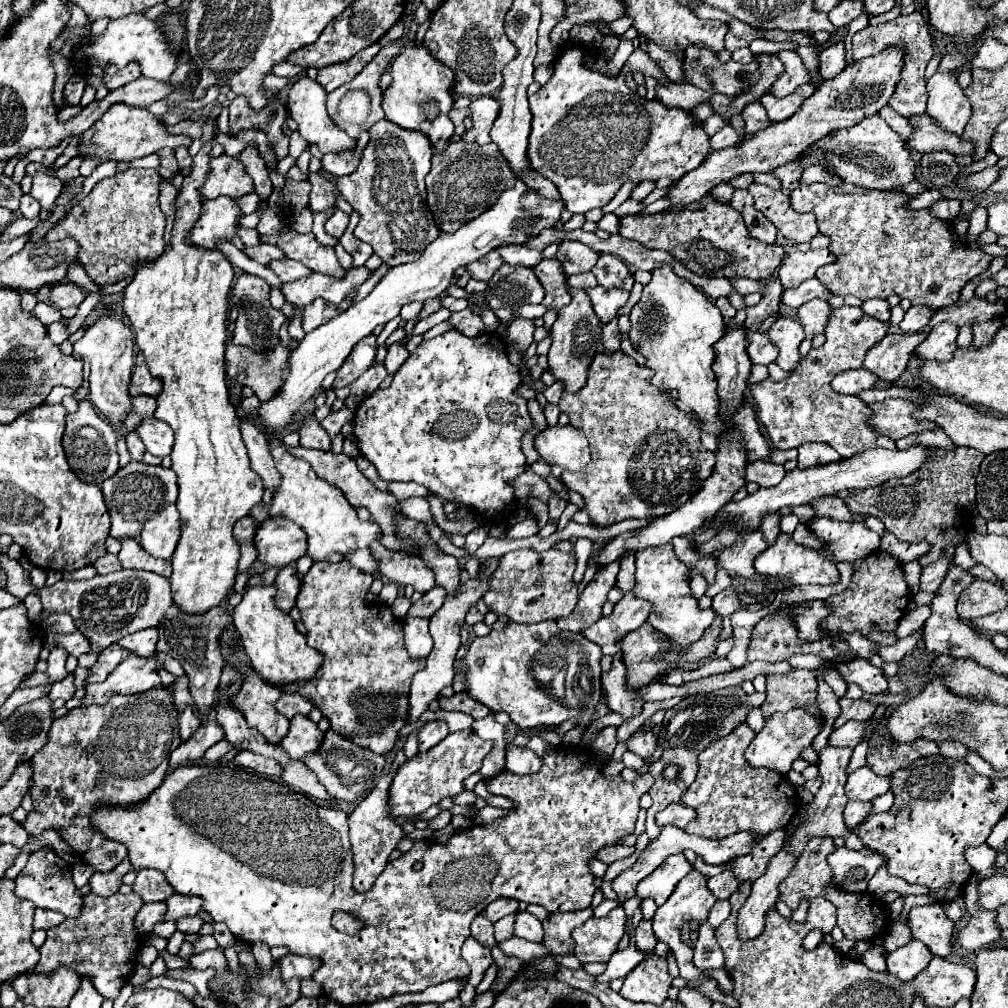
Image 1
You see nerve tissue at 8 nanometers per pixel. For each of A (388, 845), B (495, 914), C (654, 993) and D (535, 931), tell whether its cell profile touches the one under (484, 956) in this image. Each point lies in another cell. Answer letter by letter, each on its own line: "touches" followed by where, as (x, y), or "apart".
A: apart
B: apart
C: apart
D: apart

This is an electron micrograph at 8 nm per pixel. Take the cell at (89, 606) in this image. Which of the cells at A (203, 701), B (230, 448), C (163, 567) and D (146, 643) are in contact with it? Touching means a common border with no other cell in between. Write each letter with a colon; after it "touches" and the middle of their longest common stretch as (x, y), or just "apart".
A: touches (164, 614)
B: touches (170, 591)
C: touches (147, 571)
D: touches (135, 631)

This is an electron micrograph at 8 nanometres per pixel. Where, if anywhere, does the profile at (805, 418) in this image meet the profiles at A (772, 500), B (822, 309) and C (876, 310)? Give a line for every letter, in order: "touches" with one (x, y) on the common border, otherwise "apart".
A: touches (870, 449)
B: touches (826, 320)
C: touches (871, 316)

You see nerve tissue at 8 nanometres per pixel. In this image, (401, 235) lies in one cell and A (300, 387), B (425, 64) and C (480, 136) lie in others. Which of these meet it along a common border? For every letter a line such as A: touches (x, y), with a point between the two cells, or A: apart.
A: touches (420, 254)
B: touches (412, 130)
C: apart

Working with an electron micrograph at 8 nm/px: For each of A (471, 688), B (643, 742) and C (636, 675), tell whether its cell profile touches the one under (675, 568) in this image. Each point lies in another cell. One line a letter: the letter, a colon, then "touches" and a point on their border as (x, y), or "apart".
A: apart
B: apart
C: touches (657, 633)

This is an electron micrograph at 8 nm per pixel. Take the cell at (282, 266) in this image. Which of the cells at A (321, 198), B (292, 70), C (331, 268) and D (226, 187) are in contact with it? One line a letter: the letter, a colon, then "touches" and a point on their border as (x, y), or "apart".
A: apart
B: apart
C: touches (300, 263)
D: apart

